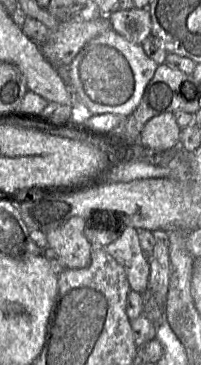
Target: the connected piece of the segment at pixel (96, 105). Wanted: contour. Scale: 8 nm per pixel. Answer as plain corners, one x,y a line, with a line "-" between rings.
110,29
85,44
67,66
70,89
74,99
82,103
91,114
117,114
124,117
132,114
138,107
146,86
154,76
158,64
148,57
140,44
132,43

